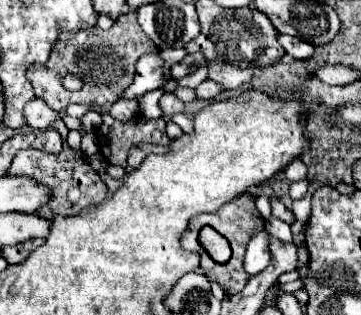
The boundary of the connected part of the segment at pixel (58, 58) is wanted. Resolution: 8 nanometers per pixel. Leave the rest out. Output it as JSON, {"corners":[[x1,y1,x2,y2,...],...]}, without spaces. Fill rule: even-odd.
{"corners":[[129,11,107,31,91,27,77,31,75,35,61,37,51,51,49,61,45,65,33,65,27,71,27,77,33,83,35,95,43,99,53,111,63,111,69,103,99,105,103,109,109,109,123,95,123,55,143,55,153,53,155,49,155,43,139,27,137,13],[71,65,77,65,75,69,81,69,75,71,75,75,83,79,83,87,79,91,69,91,63,87,63,77,71,75]]}

